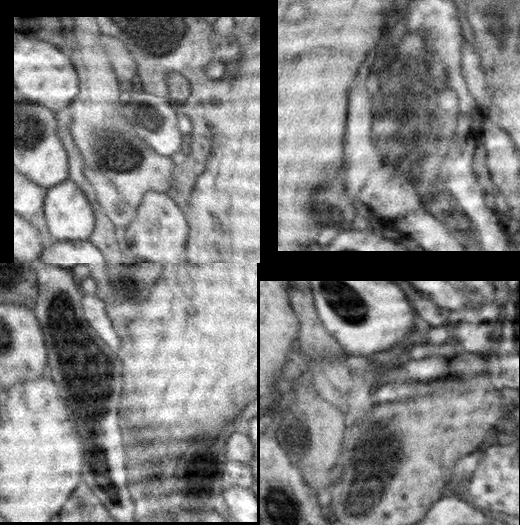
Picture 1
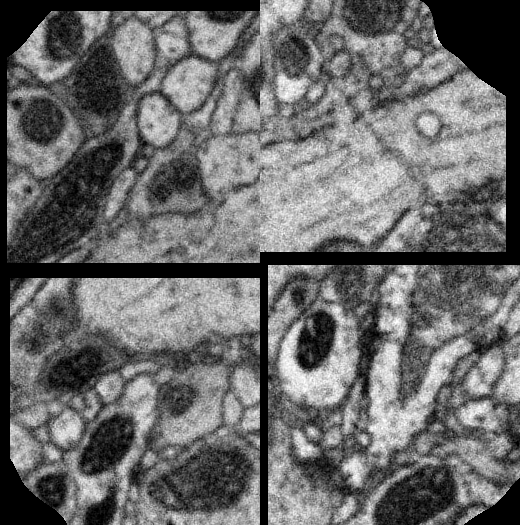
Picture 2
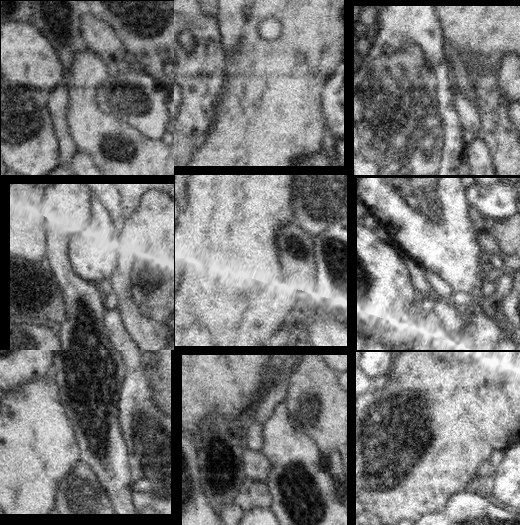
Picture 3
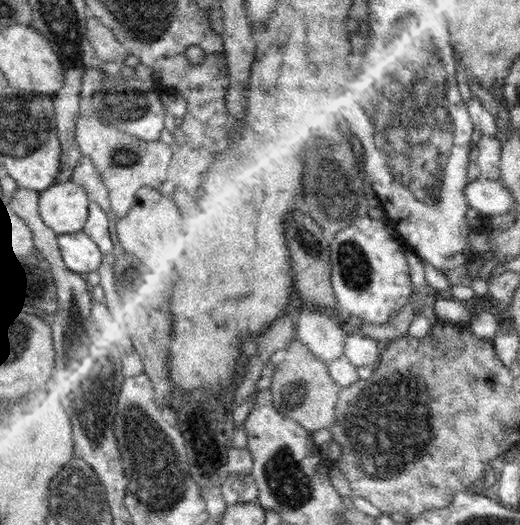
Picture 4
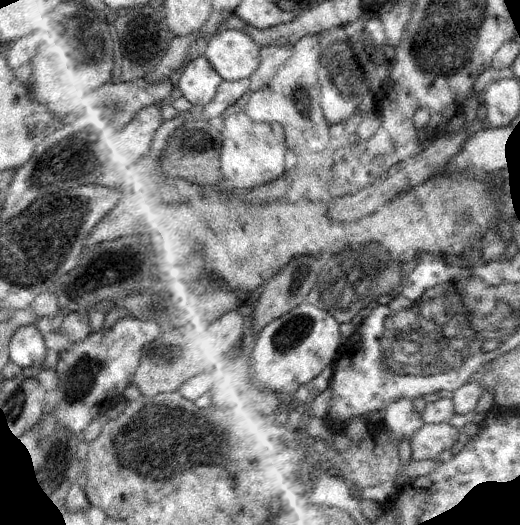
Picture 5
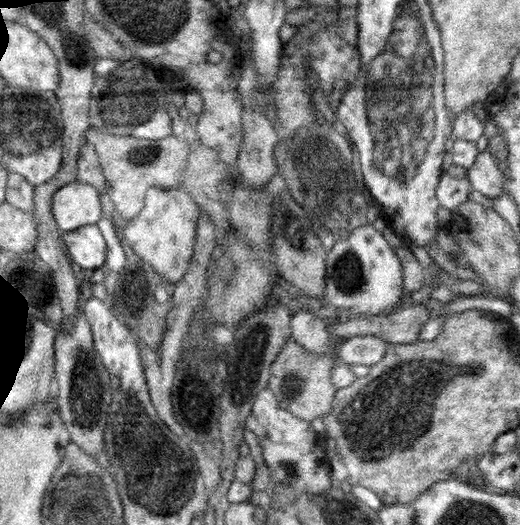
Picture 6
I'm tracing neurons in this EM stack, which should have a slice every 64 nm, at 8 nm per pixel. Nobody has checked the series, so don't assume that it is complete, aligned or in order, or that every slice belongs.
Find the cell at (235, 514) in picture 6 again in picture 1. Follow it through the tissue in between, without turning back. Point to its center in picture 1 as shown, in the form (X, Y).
(245, 506)

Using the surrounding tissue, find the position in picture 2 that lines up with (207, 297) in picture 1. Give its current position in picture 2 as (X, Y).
(203, 254)

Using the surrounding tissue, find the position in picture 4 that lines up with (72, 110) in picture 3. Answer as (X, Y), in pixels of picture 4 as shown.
(77, 118)

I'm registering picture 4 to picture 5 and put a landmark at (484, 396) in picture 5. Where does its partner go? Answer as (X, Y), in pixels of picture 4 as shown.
(490, 107)

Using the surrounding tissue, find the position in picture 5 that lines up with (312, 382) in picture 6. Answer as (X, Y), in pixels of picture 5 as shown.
(181, 368)

